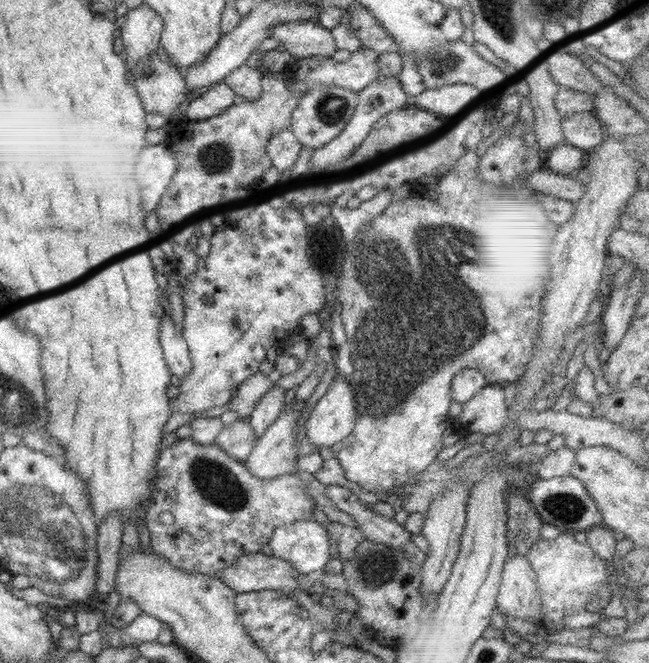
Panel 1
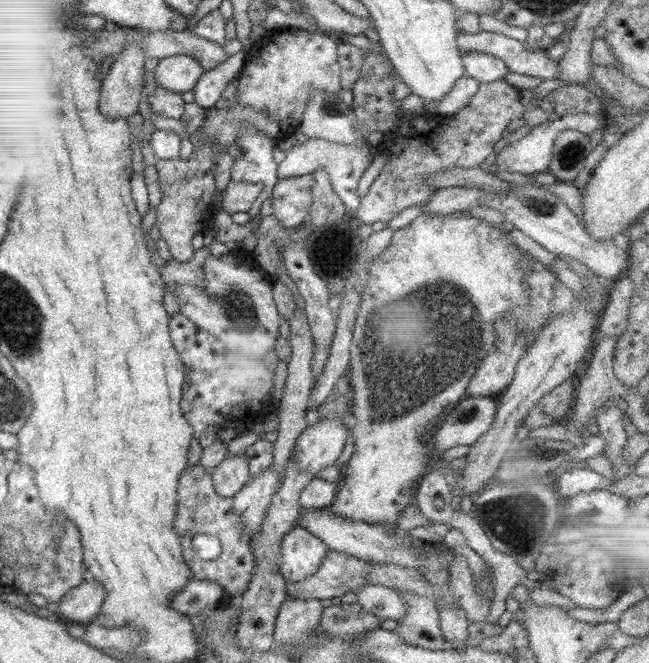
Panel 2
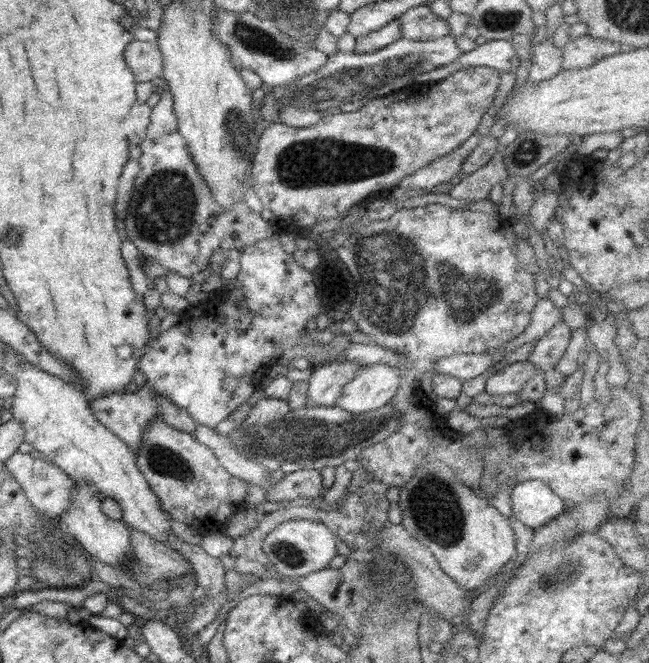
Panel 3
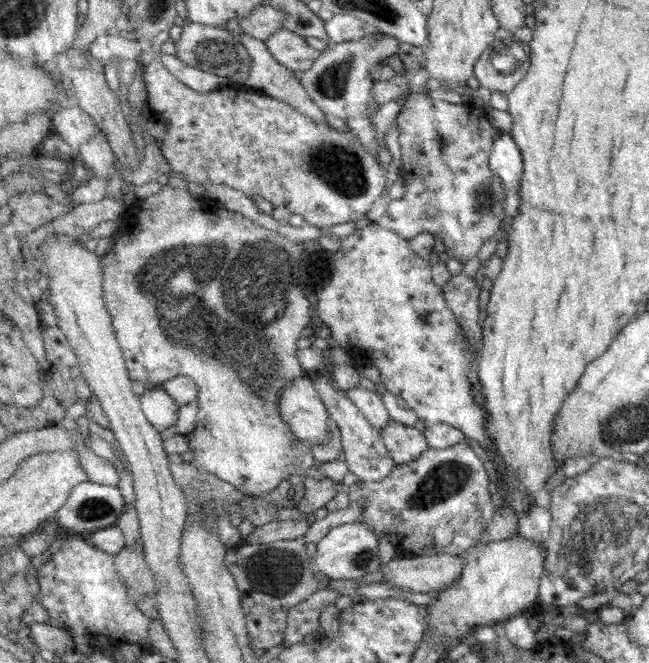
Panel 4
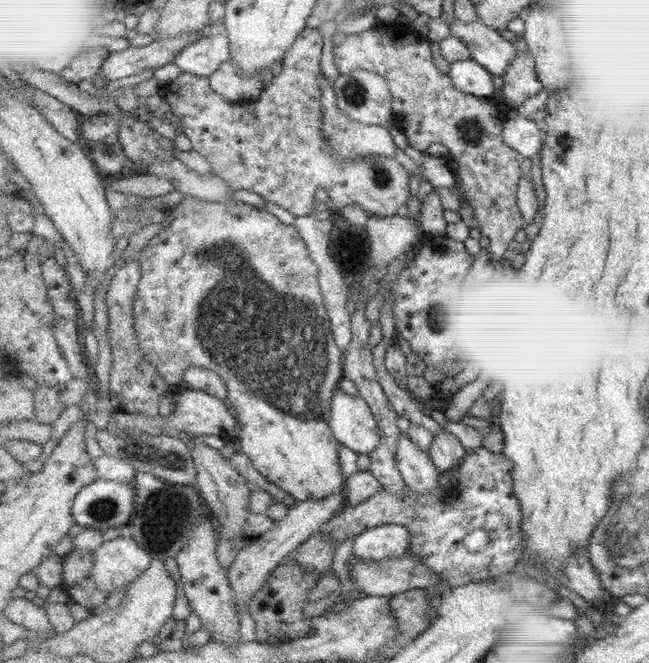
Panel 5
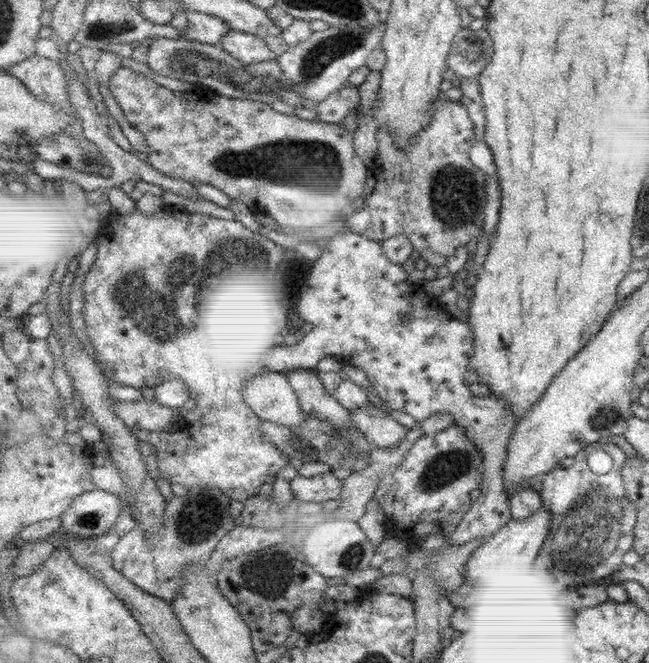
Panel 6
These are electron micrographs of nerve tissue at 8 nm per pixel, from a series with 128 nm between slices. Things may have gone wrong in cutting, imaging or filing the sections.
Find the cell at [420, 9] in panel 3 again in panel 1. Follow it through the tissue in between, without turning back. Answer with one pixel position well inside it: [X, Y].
[373, 34]

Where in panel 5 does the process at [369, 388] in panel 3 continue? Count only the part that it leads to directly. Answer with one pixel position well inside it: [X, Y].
[350, 421]

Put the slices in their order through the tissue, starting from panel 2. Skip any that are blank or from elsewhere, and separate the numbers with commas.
2, 5, 1, 4, 6, 3

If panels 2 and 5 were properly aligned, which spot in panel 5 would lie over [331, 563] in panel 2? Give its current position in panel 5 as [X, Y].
[352, 556]

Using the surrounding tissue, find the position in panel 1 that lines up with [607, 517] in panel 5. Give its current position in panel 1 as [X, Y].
[72, 518]

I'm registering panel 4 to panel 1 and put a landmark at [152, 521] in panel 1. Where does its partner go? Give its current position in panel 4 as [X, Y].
[493, 528]

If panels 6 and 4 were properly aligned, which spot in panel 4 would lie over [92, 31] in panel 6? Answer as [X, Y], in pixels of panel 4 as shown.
[128, 20]

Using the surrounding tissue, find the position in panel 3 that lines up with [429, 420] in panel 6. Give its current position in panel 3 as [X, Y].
[203, 425]

